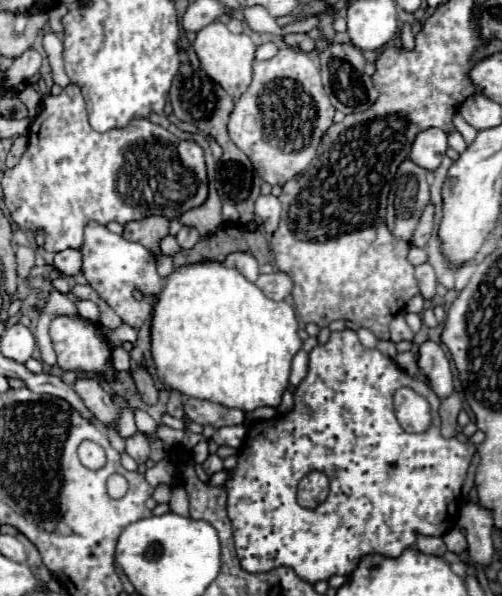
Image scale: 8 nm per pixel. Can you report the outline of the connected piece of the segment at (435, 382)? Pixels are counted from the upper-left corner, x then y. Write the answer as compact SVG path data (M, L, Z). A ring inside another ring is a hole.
M425 342L419 348L419 372L427 378L431 390L443 400L453 394L453 376L449 368L449 360L441 348L441 344Z

